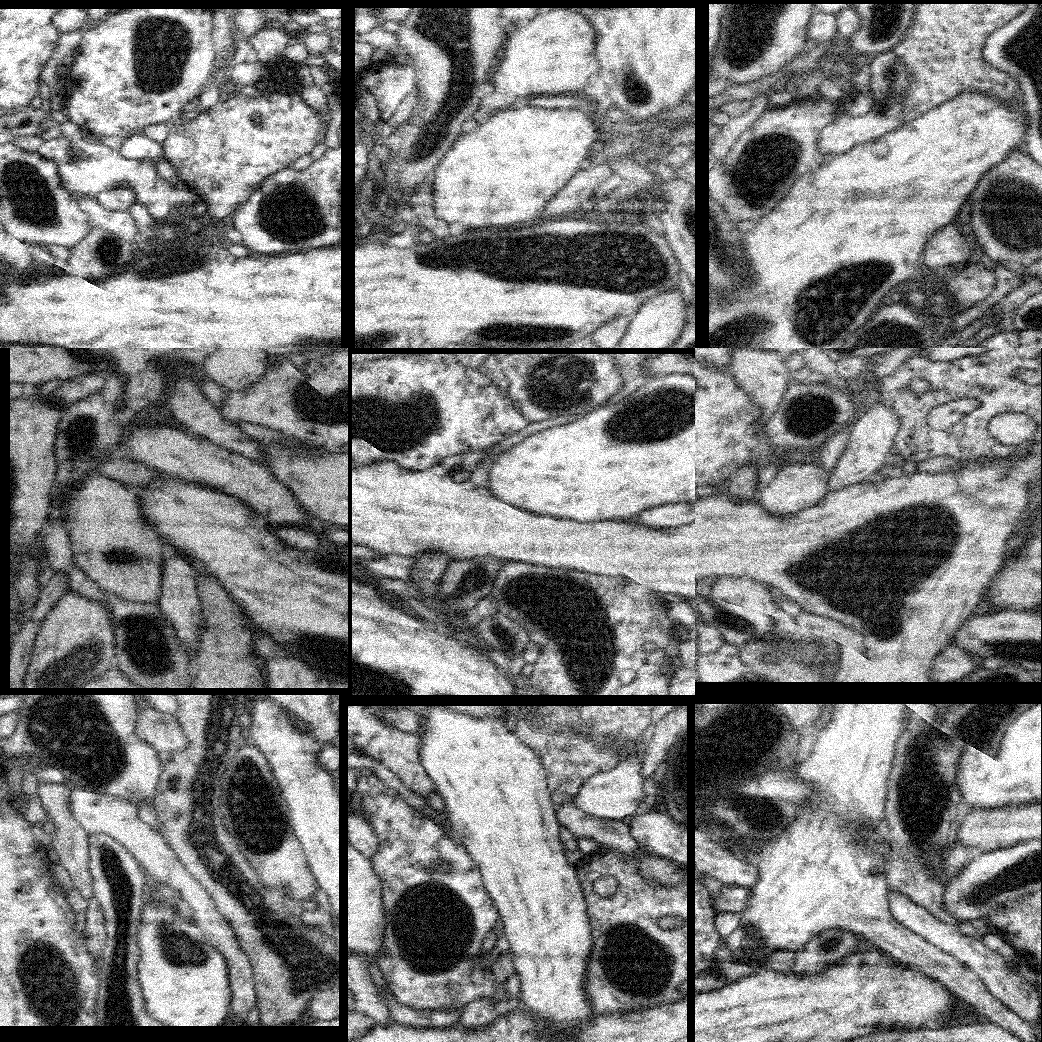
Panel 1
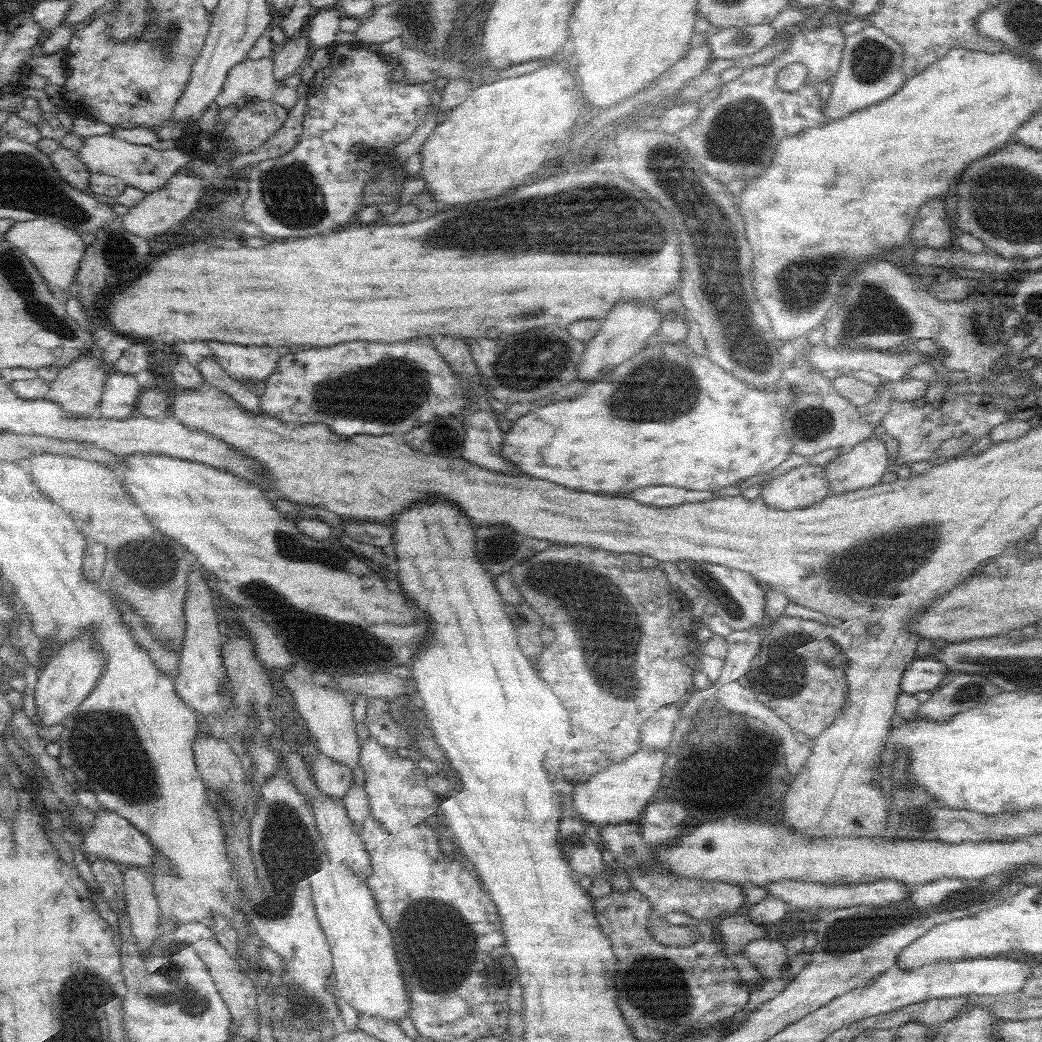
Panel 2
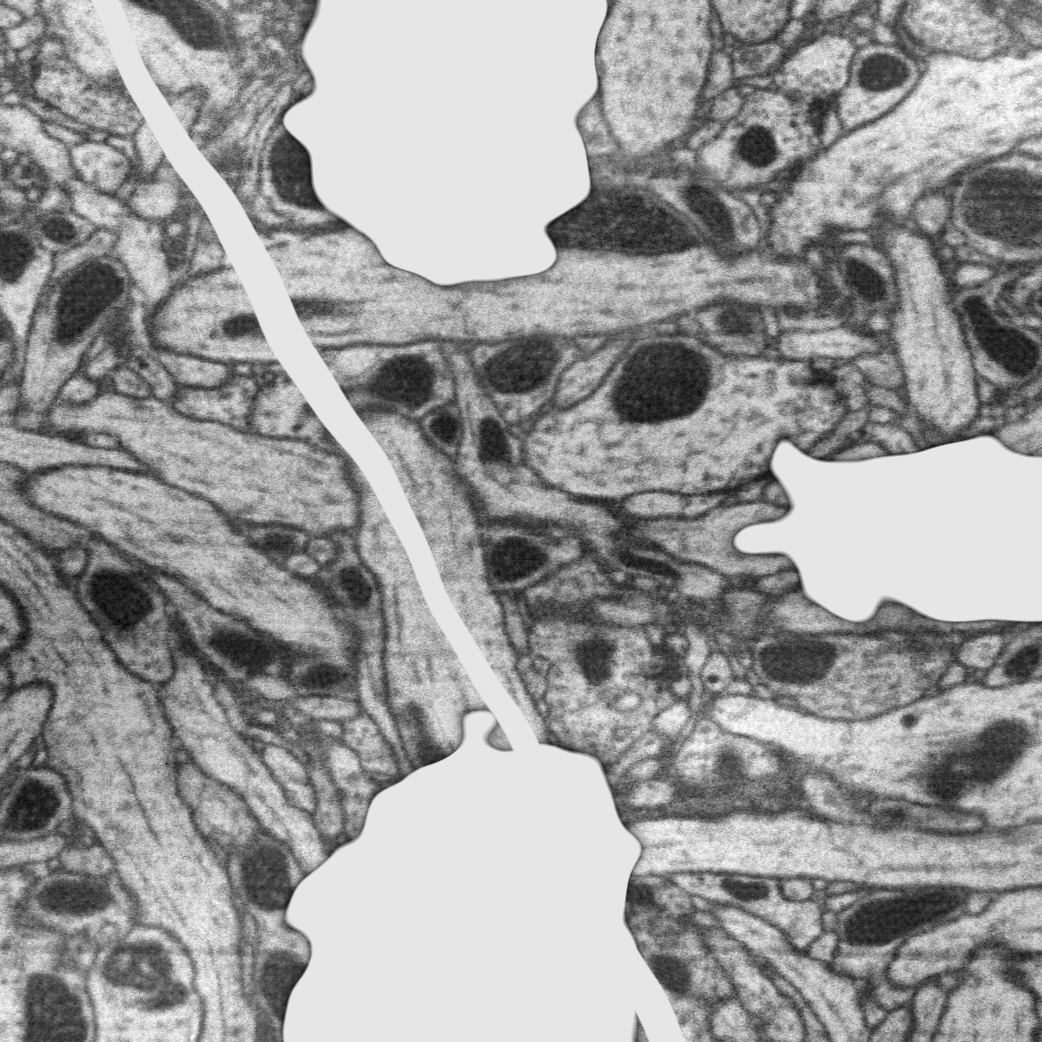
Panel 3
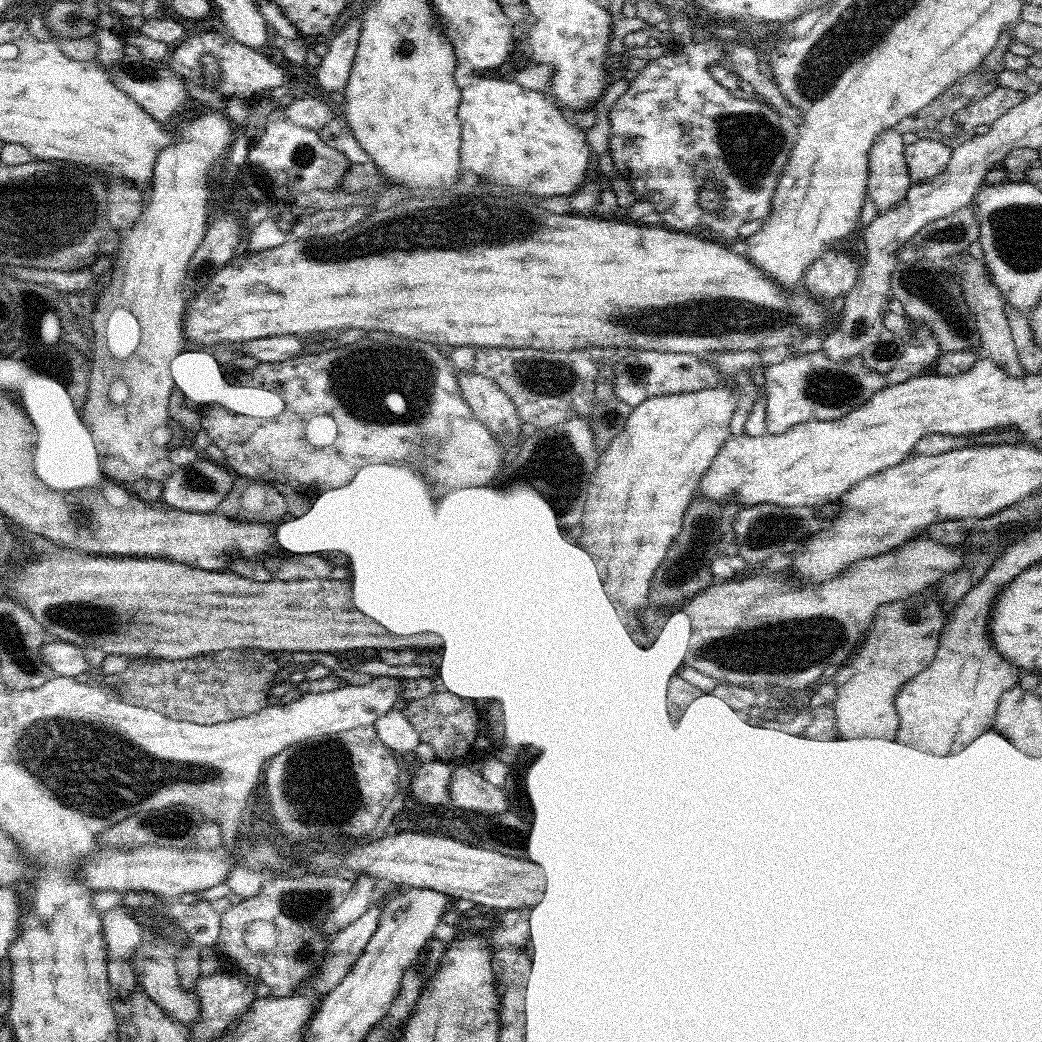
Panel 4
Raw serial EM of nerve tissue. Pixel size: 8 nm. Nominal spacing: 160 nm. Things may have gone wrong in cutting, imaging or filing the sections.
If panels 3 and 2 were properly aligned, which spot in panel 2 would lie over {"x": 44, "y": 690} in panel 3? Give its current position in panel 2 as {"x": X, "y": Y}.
{"x": 68, "y": 681}

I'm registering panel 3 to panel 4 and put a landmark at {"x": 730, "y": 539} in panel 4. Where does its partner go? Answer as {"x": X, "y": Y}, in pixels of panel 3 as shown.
{"x": 301, "y": 545}

